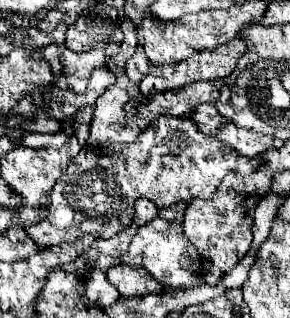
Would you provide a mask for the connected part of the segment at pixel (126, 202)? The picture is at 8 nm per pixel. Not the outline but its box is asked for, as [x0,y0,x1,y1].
[25,114,261,248]

